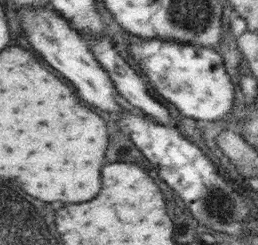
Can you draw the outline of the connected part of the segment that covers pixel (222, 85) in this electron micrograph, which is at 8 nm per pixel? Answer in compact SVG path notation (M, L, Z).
M131 37L131 53L141 71L149 77L149 85L177 107L180 113L197 121L229 121L235 109L235 85L223 65L223 57L211 49L173 39Z

